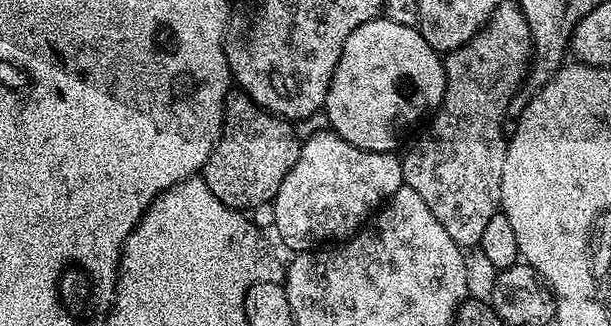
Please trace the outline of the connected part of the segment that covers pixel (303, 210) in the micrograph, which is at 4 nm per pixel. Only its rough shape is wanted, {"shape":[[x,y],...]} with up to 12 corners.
{"shape":[[315,133],[272,202],[292,252],[354,236],[403,185],[394,152]]}

